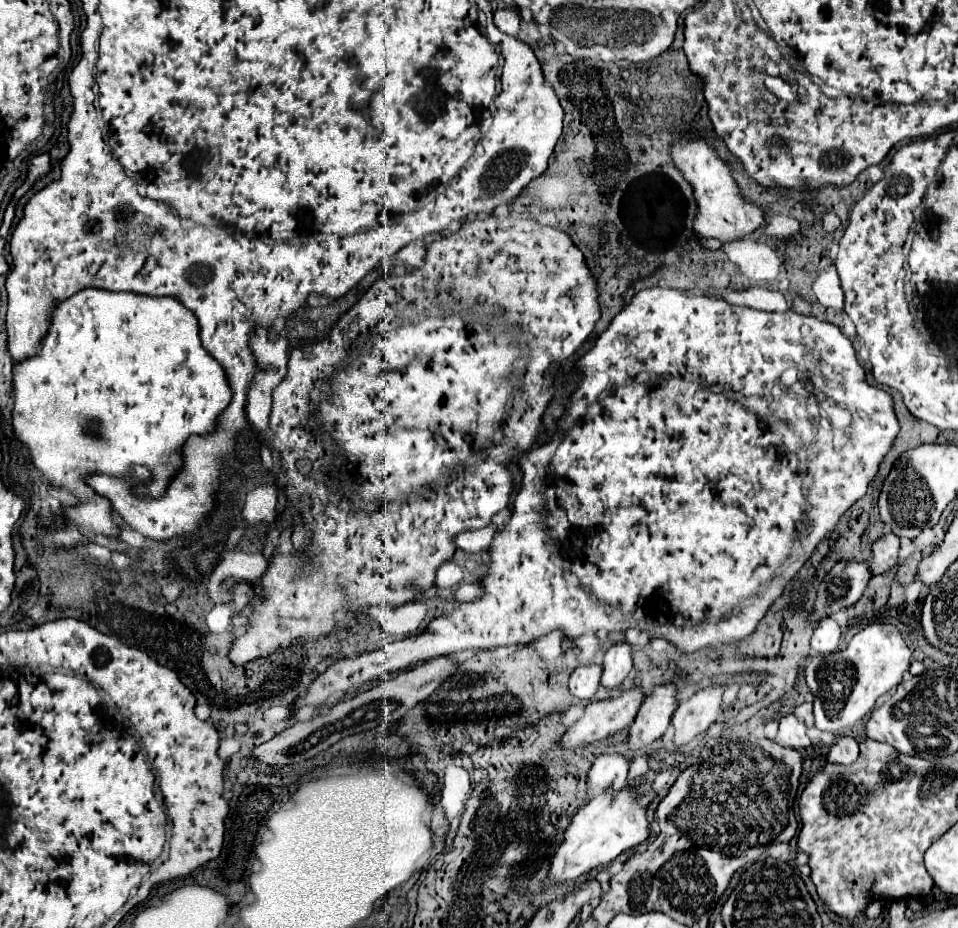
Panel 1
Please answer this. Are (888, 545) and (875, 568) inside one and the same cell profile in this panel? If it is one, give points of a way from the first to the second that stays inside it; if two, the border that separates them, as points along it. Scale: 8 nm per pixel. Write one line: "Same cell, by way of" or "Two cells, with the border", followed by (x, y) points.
Same cell, by way of (883, 557)

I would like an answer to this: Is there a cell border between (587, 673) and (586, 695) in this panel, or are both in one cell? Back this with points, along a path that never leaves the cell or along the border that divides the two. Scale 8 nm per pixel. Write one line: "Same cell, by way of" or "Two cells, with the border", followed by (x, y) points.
Same cell, by way of (590, 683)

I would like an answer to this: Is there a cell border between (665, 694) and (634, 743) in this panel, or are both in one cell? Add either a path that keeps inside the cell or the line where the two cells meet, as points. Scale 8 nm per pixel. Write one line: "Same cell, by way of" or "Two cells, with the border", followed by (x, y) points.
Same cell, by way of (640, 744)

